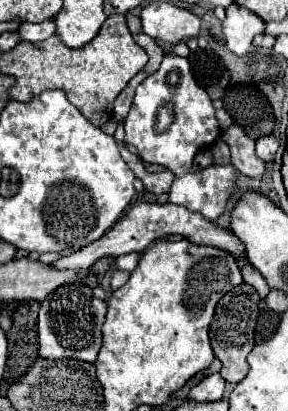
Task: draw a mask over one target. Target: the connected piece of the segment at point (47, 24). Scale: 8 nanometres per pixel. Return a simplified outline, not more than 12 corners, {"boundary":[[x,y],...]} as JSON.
{"boundary":[[54,18],[24,22],[22,40],[40,42],[54,34]]}

